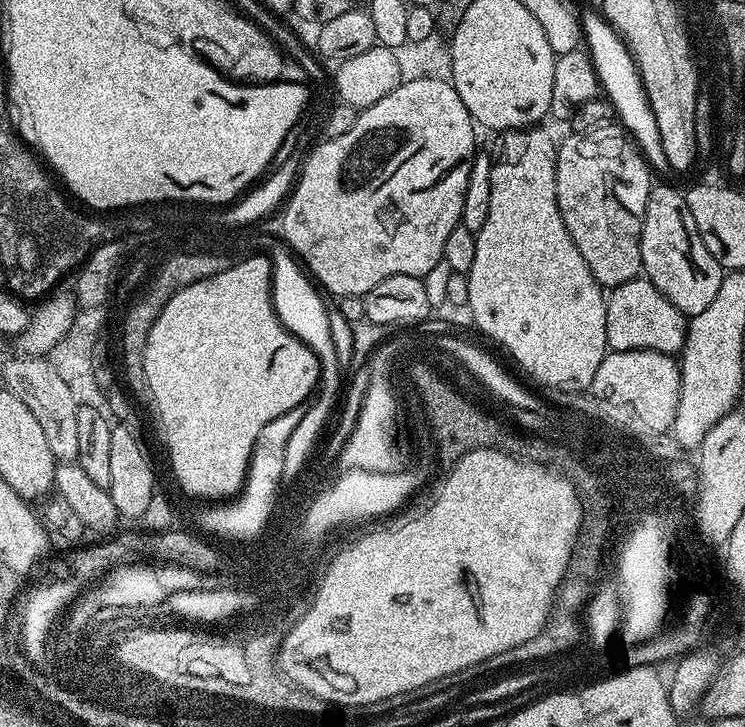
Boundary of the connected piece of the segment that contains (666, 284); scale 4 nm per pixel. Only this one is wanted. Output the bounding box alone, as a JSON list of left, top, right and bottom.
[640,182,726,318]

